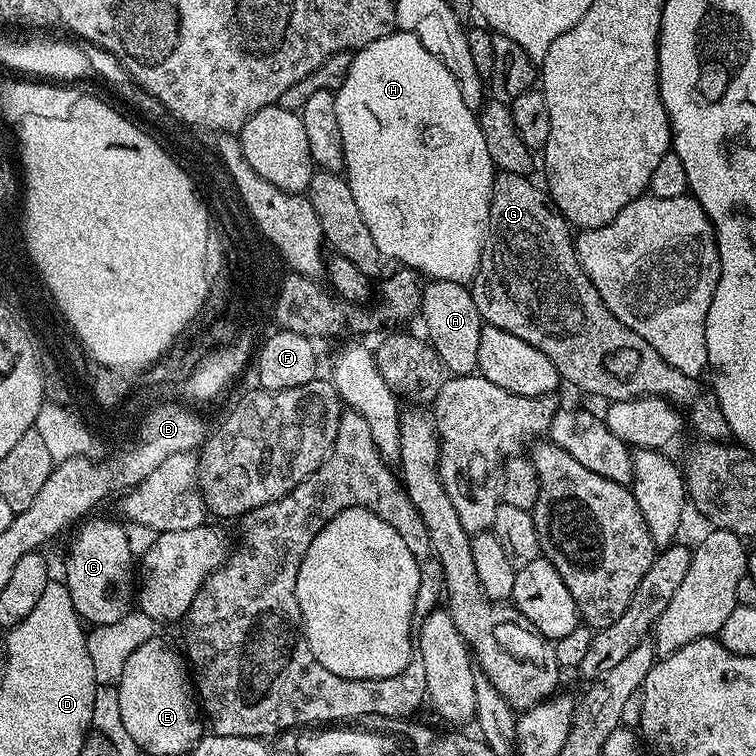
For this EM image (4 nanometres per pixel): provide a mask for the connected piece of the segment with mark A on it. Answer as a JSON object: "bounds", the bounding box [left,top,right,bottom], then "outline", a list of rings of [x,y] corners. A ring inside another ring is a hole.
{"bounds":[418,279,482,376],"outline":[[[429,279],[420,290],[418,316],[424,319],[424,328],[428,331],[426,339],[440,356],[441,365],[453,376],[473,375],[477,371],[482,321],[469,289],[458,282]]]}

